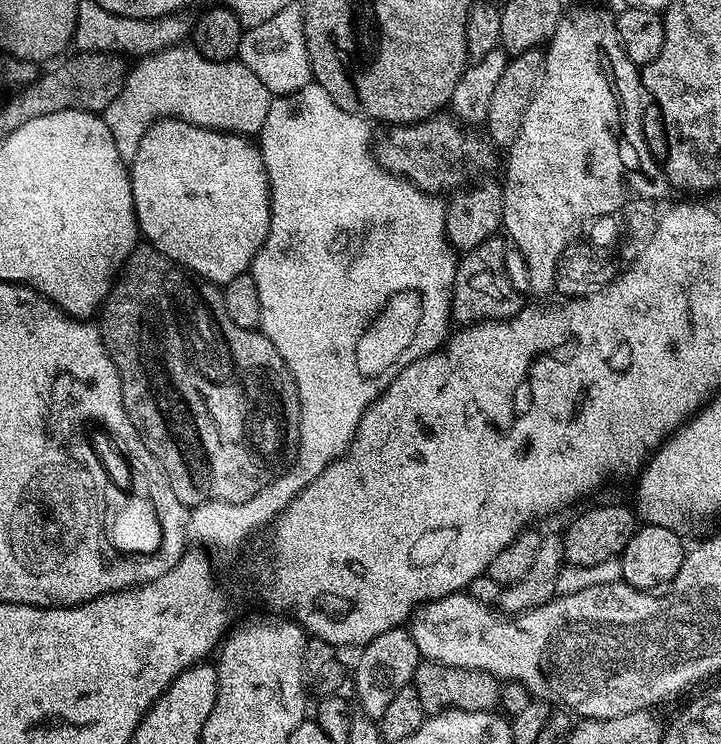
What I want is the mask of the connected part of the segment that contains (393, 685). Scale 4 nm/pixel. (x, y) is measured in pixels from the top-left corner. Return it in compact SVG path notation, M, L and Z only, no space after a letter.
M404 626L386 630L386 634L378 634L378 638L363 645L359 652L360 657L356 660L356 698L360 702L359 709L369 718L379 718L398 695L398 690L413 683L416 667L422 657L411 631Z

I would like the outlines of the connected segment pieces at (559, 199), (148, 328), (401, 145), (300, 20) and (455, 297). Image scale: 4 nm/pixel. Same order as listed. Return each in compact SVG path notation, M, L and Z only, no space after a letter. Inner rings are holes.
M576 8L571 12L572 9L560 17L560 24L546 45L544 79L526 110L526 118L522 118L518 138L506 150L508 169L502 179L502 228L508 231L511 247L520 251L528 267L528 284L537 297L553 291L557 253L576 236L581 224L620 204L620 168L624 163L616 160L616 140L612 140L612 127L608 124L616 120L616 112L636 112L642 106L640 73L622 50L616 16L604 8Z
M144 242L128 257L128 263L112 285L98 316L98 327L104 345L120 375L122 402L126 406L126 414L130 414L130 422L134 422L138 434L160 463L160 470L170 482L170 490L174 490L178 502L182 502L189 510L206 502L246 502L246 498L258 494L261 488L278 479L295 461L296 454L300 451L300 399L292 372L286 366L282 354L278 354L274 342L270 342L270 338L266 338L263 332L254 328L234 326L232 319L223 310L216 309L215 312L212 309L212 303L215 300L217 303L218 300L217 293L215 296L212 291L214 288L211 283L201 282L189 269L181 268L177 261L163 256L157 248Z
M437 114L429 120L423 120L417 124L397 124L387 129L384 137L377 139L374 144L376 161L395 176L402 176L411 184L424 192L433 194L445 194L451 188L459 189L467 185L472 179L472 172L488 172L496 164L497 149L483 135L475 136L475 131L469 130L461 121L451 114Z
M294 2L274 18L245 31L240 43L239 61L250 68L269 88L273 97L288 96L313 83L310 54L306 46L304 5Z
M499 235L491 236L459 257L456 280L452 283L452 320L458 322L457 325L480 324L483 320L508 320L520 313L520 292L512 285L512 276L508 273L510 248L500 239Z

